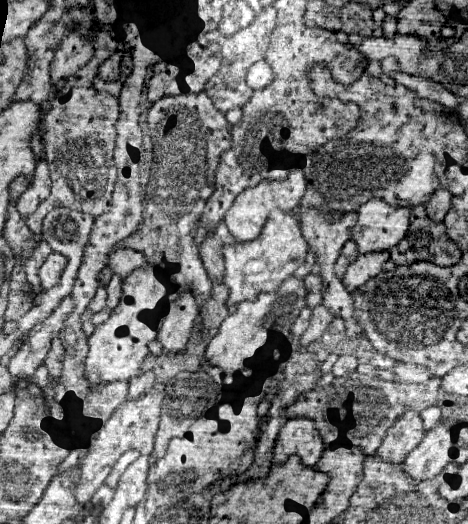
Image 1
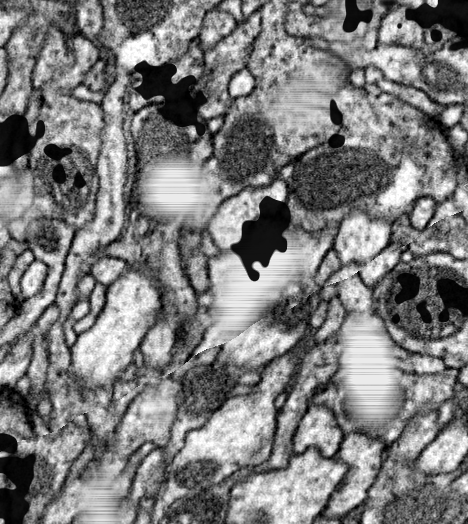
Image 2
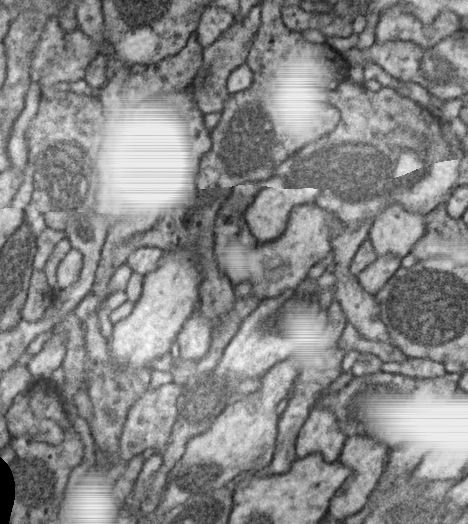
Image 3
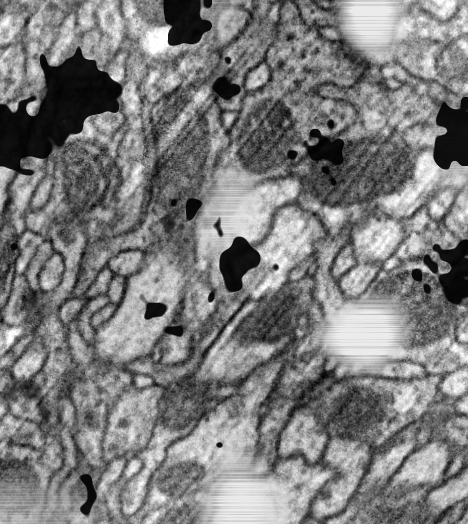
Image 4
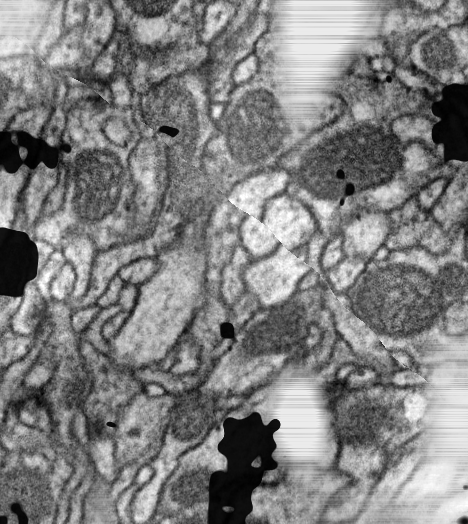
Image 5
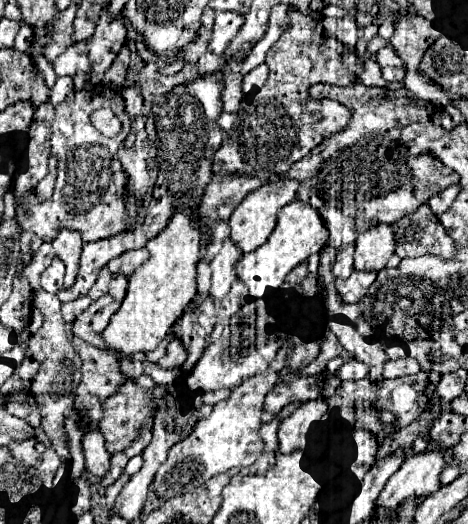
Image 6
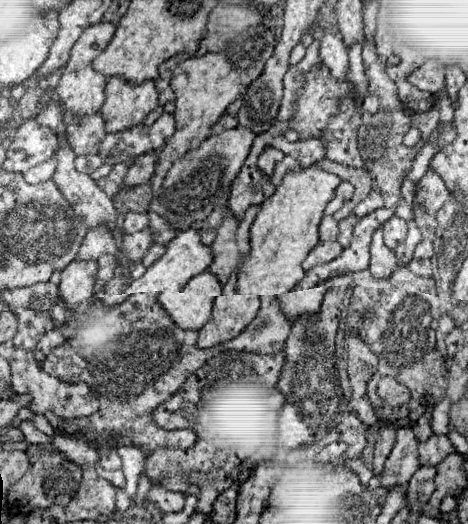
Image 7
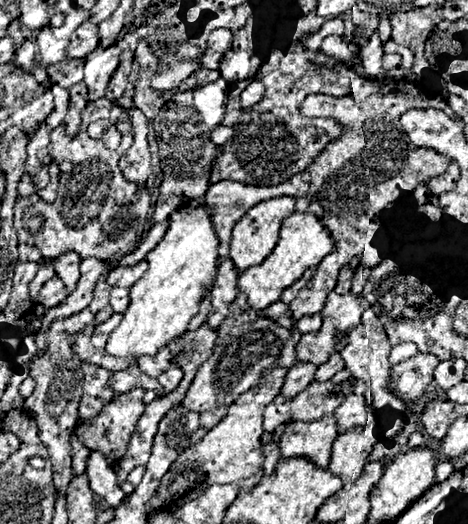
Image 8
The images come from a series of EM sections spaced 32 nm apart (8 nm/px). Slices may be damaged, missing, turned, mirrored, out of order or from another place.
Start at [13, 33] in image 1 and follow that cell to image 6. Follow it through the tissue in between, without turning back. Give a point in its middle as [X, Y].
[3, 36]

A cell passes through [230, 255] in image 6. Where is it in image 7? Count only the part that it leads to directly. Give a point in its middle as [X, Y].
[225, 256]

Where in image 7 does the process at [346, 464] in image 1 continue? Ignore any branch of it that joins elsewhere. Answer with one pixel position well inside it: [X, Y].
[81, 90]

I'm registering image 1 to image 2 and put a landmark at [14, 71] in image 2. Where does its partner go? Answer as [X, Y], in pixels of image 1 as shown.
[31, 63]

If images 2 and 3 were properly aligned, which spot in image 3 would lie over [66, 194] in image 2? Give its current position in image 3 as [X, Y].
[64, 189]

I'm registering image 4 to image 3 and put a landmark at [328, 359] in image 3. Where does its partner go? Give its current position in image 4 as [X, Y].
[309, 362]

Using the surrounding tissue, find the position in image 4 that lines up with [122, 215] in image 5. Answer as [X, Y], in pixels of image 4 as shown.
[111, 206]

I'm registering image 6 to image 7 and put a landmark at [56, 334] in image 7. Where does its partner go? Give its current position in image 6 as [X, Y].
[436, 206]

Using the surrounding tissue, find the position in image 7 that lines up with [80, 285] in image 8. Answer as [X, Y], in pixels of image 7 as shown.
[367, 240]

